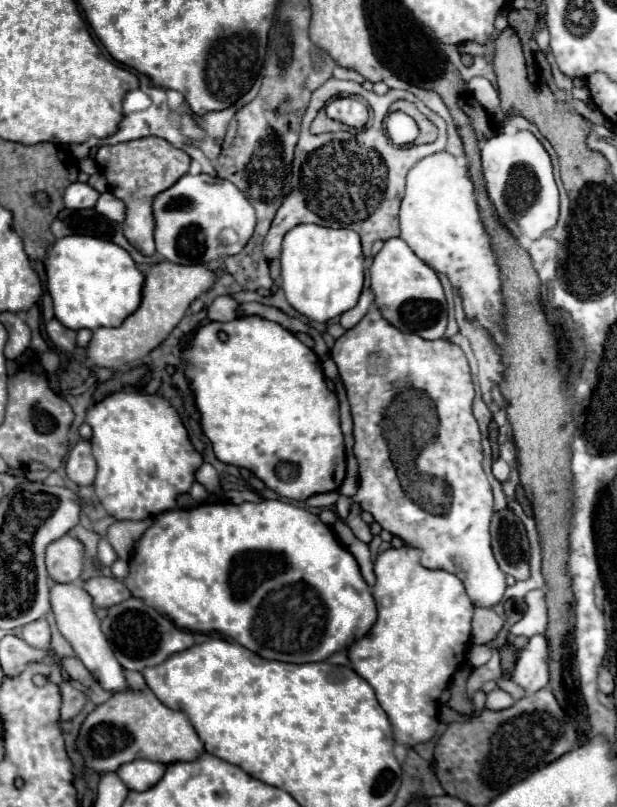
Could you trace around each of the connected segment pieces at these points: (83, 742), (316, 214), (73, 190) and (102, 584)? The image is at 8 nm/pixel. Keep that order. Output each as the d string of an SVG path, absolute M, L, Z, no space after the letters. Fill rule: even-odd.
M129 688L123 692L115 692L105 704L97 706L87 716L77 738L77 750L83 754L85 764L91 770L103 774L115 772L121 764L137 758L163 764L195 760L203 752L203 742L181 710L171 710L161 704L149 688Z
M329 78L323 86L319 86L309 102L309 108L303 116L301 124L301 138L295 148L293 160L293 190L283 200L281 208L277 210L273 224L263 240L263 256L267 260L275 260L281 256L281 242L283 236L301 222L315 222L329 228L351 228L361 236L363 254L371 256L371 244L375 240L389 240L399 236L399 204L405 194L405 176L415 162L441 152L447 142L445 122L433 114L427 106L423 106L423 114L437 126L439 136L433 144L425 146L405 146L397 148L391 144L383 130L383 120L389 114L389 106L399 100L411 100L415 106L423 106L421 100L407 92L407 90L389 90L383 96L365 90L357 82ZM337 96L361 96L369 104L373 104L373 124L363 128L361 132L329 132L329 134L311 134L309 124L317 116L317 112L327 104L327 100Z
M73 182L65 190L65 206L71 210L83 210L83 208L93 208L97 202L99 194L89 186L81 182Z
M97 576L83 584L83 588L93 596L93 602L97 608L111 608L113 604L119 604L127 598L131 598L131 592L123 582L117 578L105 578Z

